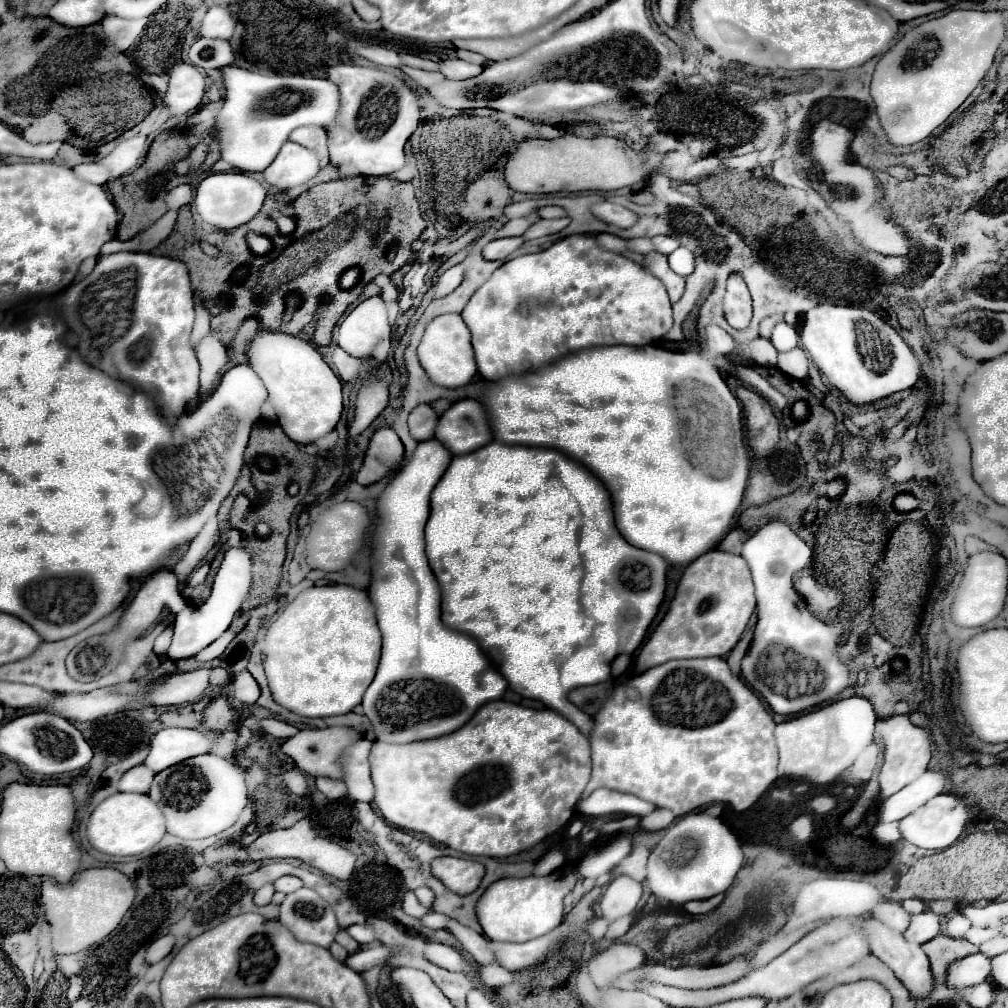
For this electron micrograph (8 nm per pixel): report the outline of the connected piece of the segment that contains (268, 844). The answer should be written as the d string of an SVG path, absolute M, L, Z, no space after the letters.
M303 818L299 820L295 826L291 828L285 828L285 830L271 830L271 832L265 832L261 834L249 848L249 858L251 860L265 860L265 858L297 858L317 870L321 870L323 874L331 876L331 878L337 878L337 880L347 880L353 872L353 866L355 866L355 856L341 848L339 844L331 842L331 840L325 840L321 836L317 836L309 824L309 818Z

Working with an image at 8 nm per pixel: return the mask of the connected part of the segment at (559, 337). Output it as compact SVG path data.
M575 234L557 240L551 248L525 254L505 262L493 276L473 294L461 312L463 322L471 332L477 370L485 380L499 380L501 376L537 370L545 362L591 346L647 346L659 342L673 326L671 302L661 280L645 272L637 262L603 250L589 234Z

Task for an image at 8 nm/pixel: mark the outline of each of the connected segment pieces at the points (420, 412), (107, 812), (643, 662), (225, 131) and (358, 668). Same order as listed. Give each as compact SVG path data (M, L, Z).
M421 404L417 406L411 414L409 414L409 432L417 442L425 442L431 440L435 434L435 426L437 426L439 416L435 414L435 410L429 404Z
M113 794L105 798L89 816L87 840L89 844L109 856L137 856L153 848L165 834L165 818L147 794Z
M721 550L705 552L685 568L665 618L641 648L633 666L637 670L649 670L679 658L725 656L741 640L755 610L753 590L749 566L741 556Z
M237 66L221 68L223 82L225 82L225 102L215 120L215 140L219 142L221 158L229 162L233 168L243 172L263 172L277 156L277 140L287 140L289 132L301 124L315 124L315 126L329 126L337 114L337 86L319 80L319 78L303 78L297 74L261 74L243 70Z
M313 586L303 590L293 602L289 602L279 618L267 628L261 658L269 690L273 700L291 710L297 716L305 718L327 718L337 714L351 712L365 694L365 688L371 684L381 654L381 634L377 628L373 604L367 598L365 590L351 586Z

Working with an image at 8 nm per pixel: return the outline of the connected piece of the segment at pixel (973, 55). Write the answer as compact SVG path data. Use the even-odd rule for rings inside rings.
M953 10L941 18L919 24L907 32L889 52L885 52L871 78L871 98L875 102L887 142L891 146L911 146L925 140L939 124L943 124L983 80L989 66L993 64L1003 36L1005 24L999 12ZM925 36L935 36L939 42L935 60L925 66L905 68L905 50L911 50L911 46Z

